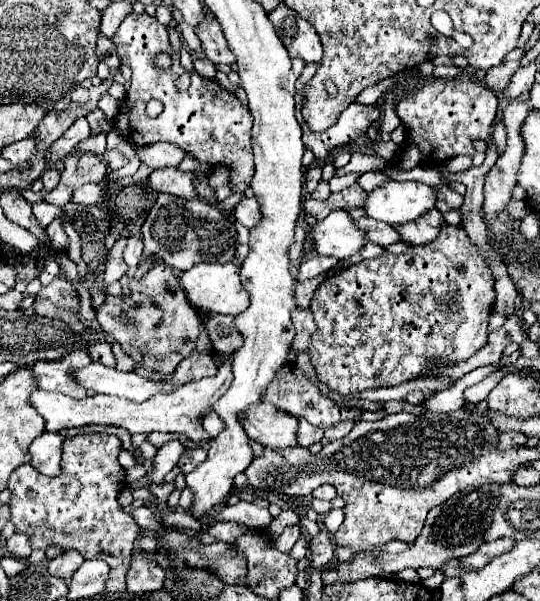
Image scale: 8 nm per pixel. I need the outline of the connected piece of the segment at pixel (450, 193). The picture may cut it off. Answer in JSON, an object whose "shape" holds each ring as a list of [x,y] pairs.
{"shape":[[[436,187],[434,189],[436,191],[436,209],[440,209],[442,213],[446,213],[446,211],[450,211],[450,209],[458,209],[460,205],[462,205],[462,195],[460,193],[456,193],[454,189],[450,189],[450,187]]]}

